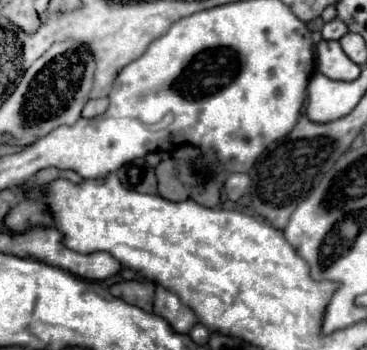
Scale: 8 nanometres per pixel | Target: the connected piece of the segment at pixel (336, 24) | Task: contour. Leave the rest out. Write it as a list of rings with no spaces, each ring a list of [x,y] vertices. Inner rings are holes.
[[[335,17],[335,19],[329,21],[329,23],[325,23],[325,27],[321,29],[323,39],[341,39],[347,31],[349,31],[347,25],[345,25],[343,19],[339,19],[339,17]]]

